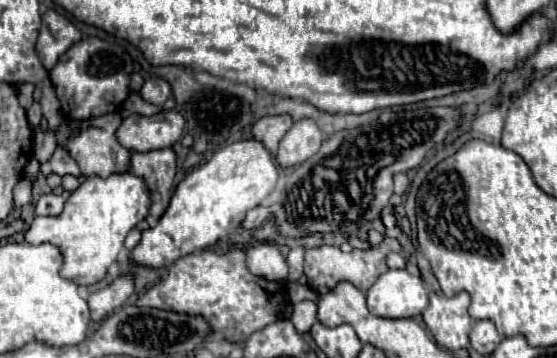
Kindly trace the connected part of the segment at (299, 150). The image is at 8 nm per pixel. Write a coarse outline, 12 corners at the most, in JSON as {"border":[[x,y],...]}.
{"border":[[298,120],[280,140],[276,164],[296,166],[324,140],[314,120]]}

